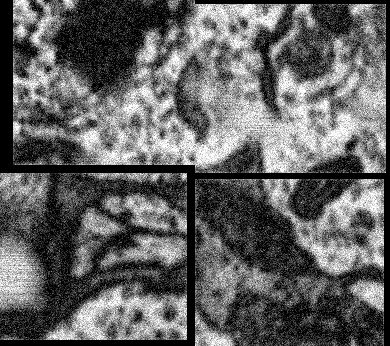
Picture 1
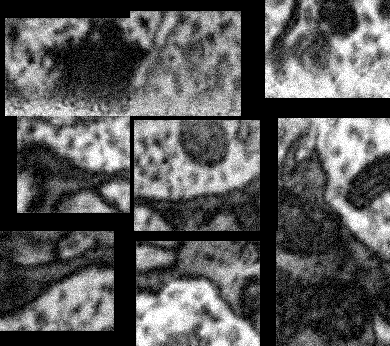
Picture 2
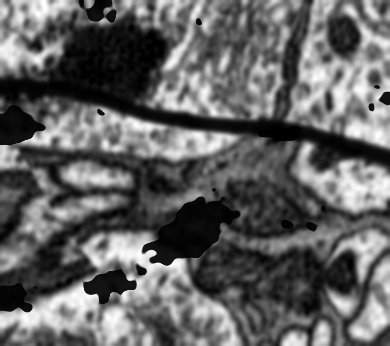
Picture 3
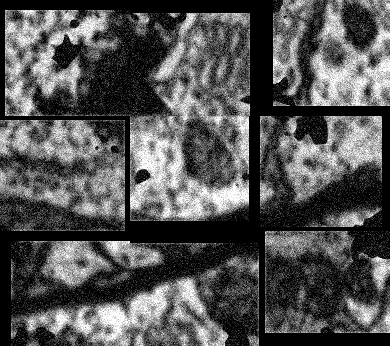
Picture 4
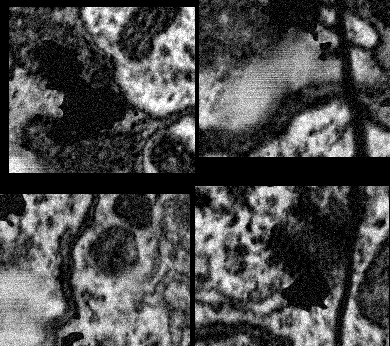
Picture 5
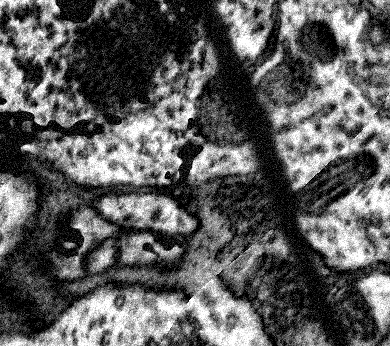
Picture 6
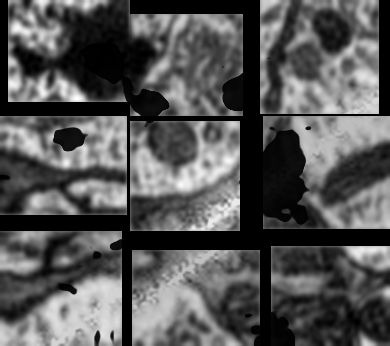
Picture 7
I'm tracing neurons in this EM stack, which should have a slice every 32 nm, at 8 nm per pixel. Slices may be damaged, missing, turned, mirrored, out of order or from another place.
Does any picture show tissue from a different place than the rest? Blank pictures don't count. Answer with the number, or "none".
none

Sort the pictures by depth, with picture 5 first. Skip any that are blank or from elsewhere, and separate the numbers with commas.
5, 1, 6, 2, 7, 4, 3

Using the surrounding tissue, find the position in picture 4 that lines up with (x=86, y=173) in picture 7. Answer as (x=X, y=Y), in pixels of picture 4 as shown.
(x=110, y=224)

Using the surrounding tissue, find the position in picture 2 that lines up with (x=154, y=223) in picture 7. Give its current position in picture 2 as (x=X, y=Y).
(x=185, y=224)

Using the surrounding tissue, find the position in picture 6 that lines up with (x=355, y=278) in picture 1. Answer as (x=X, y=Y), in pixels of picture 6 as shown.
(x=366, y=277)

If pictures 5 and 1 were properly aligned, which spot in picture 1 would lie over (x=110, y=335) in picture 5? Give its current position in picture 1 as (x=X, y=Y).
(x=304, y=139)

